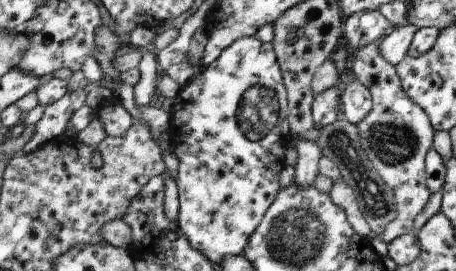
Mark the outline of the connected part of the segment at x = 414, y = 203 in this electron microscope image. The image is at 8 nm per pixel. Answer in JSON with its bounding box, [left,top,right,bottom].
[347,41,433,244]

